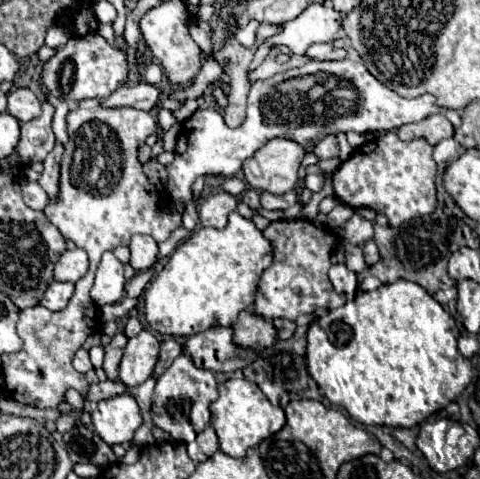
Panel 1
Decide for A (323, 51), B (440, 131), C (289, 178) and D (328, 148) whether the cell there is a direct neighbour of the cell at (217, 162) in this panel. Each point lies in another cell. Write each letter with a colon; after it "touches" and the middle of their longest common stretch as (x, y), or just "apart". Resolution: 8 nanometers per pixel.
A: touches (329, 60)
B: touches (420, 120)
C: touches (279, 137)
D: touches (322, 139)

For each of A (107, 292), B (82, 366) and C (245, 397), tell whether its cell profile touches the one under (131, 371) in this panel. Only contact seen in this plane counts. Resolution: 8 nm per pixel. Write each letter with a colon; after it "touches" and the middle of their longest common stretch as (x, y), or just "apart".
A: apart
B: apart
C: apart

